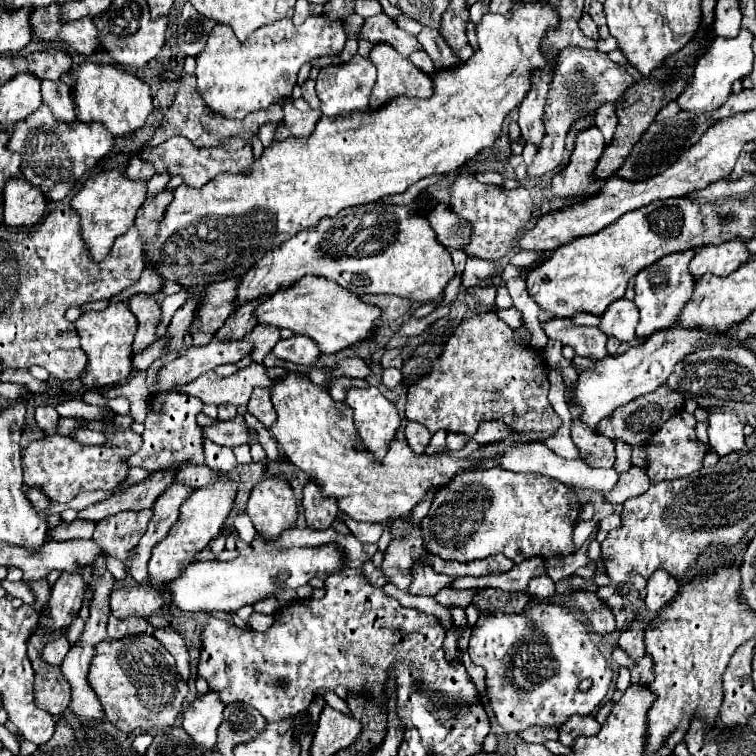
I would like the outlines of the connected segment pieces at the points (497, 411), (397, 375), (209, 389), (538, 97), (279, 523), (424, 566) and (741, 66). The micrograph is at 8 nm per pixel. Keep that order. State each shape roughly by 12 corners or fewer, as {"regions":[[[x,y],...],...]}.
{"regions":[[[495,311],[463,321],[405,417],[473,437],[555,433],[541,351]],[[397,367],[383,371],[383,383],[387,389],[395,389],[401,381]],[[249,365],[231,377],[213,371],[177,387],[205,403],[245,405],[255,387],[277,381],[265,365]],[[553,73],[533,75],[519,105],[521,139],[535,147],[545,135],[543,105]],[[285,477],[257,483],[247,515],[265,541],[297,523]],[[413,561],[409,593],[435,595],[455,581],[435,573],[423,561]],[[753,33],[715,37],[681,109],[711,113],[753,69]]]}

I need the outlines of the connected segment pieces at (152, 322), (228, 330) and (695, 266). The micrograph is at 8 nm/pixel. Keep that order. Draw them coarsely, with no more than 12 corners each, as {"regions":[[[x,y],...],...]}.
{"regions":[[[139,293],[129,309],[139,321],[133,353],[157,341],[161,305],[153,295]],[[245,303],[215,333],[219,341],[243,339],[257,325]],[[741,239],[703,245],[691,259],[693,277],[725,277],[749,261]]]}

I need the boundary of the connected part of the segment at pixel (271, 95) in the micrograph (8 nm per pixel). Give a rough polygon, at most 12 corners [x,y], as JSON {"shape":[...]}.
{"shape":[[279,19],[247,41],[215,25],[197,91],[225,119],[289,97],[341,53],[341,21]]}

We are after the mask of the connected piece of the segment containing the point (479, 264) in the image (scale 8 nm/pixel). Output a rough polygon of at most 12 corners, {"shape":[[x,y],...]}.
{"shape":[[467,257],[461,293],[497,273],[497,263]]}

